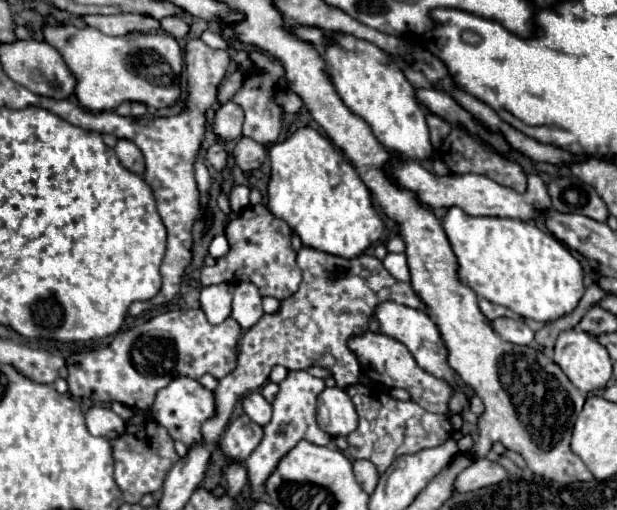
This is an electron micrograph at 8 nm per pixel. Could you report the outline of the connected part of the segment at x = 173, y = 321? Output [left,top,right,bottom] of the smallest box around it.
[66,310,242,412]

